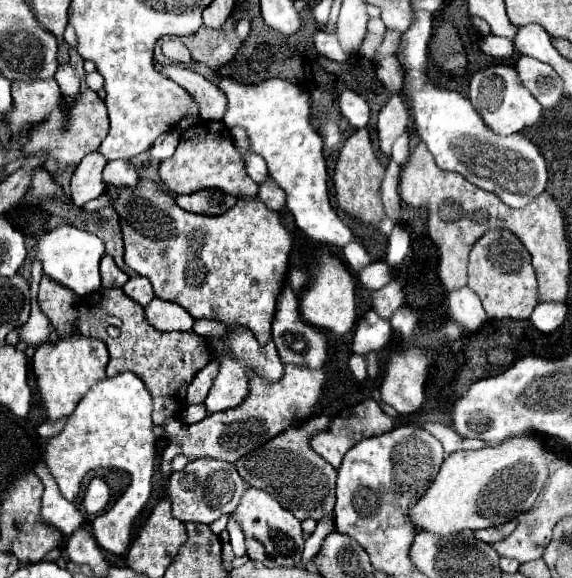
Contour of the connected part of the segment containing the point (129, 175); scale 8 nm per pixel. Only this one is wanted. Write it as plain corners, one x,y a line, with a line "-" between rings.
112,160
104,168
104,182
114,186
136,186
138,172
130,160

